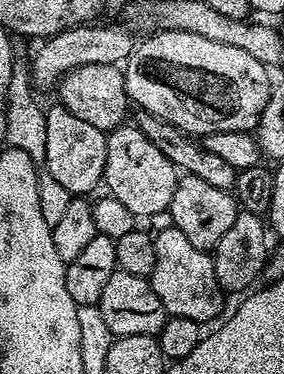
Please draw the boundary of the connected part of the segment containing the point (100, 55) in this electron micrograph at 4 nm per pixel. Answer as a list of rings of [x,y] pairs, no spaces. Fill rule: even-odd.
[[[87,23],[76,25],[72,29],[60,31],[55,37],[45,38],[42,45],[34,53],[32,66],[33,84],[57,86],[62,78],[73,69],[89,65],[121,66],[129,57],[136,44],[133,37],[122,25],[102,25],[103,23]]]

